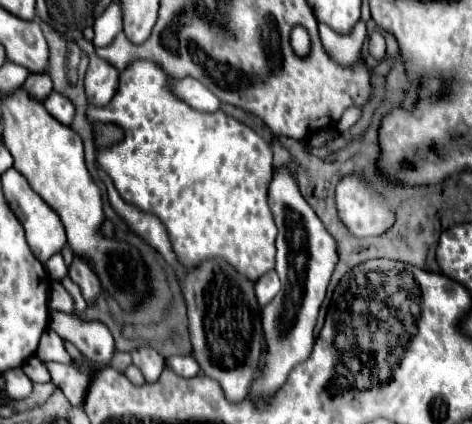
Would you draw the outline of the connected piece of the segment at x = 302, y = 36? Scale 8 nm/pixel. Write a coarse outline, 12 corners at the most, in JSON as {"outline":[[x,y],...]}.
{"outline":[[303,27],[291,31],[291,47],[299,57],[309,53],[311,41]]}

